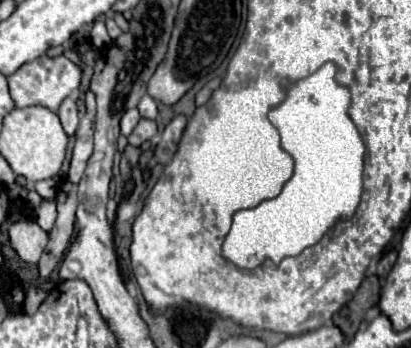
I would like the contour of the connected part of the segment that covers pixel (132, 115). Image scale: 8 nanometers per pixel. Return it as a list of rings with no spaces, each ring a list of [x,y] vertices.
[[[137,108],[127,110],[127,112],[123,114],[123,118],[121,118],[121,134],[123,134],[123,136],[129,136],[131,130],[137,126],[139,118],[141,118],[141,116],[139,116],[139,110],[137,110]]]

